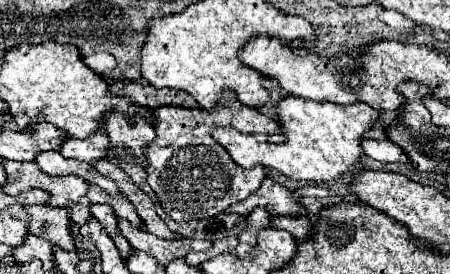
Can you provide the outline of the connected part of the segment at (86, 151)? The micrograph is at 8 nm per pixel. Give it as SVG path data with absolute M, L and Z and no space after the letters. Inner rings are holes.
M98 130L98 132L90 134L86 140L76 140L76 138L64 140L64 144L60 146L60 154L64 158L76 158L76 160L94 164L96 160L106 156L108 144L110 144L108 136Z

